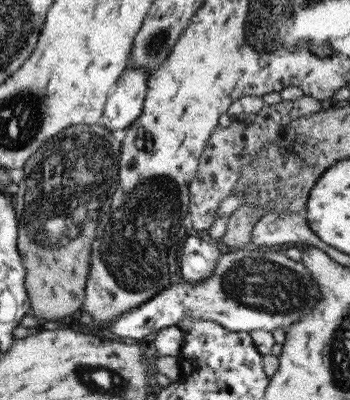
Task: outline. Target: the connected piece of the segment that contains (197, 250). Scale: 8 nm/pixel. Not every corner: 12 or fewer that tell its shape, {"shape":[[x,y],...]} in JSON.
{"shape":[[196,236],[181,244],[179,272],[187,284],[211,274],[219,250]]}

